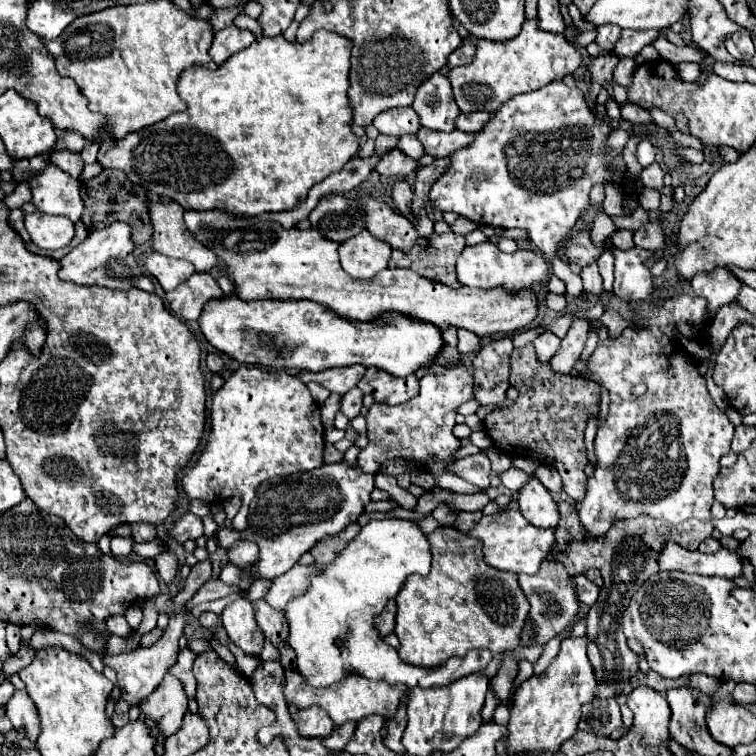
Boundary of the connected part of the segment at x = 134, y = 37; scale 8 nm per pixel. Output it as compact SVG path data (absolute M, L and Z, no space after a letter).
M147 1L137 5L117 5L103 11L87 13L75 19L55 41L43 41L53 55L59 75L75 79L77 87L89 101L89 109L107 117L105 127L113 137L125 137L131 131L139 131L151 123L157 123L173 113L183 111L187 105L177 95L175 83L179 73L193 65L213 67L209 47L213 31L207 21L193 19L177 9L171 1Z

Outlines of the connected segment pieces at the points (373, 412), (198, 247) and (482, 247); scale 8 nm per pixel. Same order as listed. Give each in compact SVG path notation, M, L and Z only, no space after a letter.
M453 367L443 375L423 375L421 391L409 403L401 403L395 407L373 403L367 413L367 437L369 445L361 449L357 457L357 465L365 473L377 473L379 465L387 459L415 459L423 465L431 465L431 457L439 457L443 461L453 461L453 451L459 449L459 439L453 435L457 407L469 399L473 399L473 377L465 371L465 367Z
M149 203L153 225L153 249L177 259L187 259L197 271L209 271L217 265L215 253L195 241L183 223L185 209L177 203Z
M483 241L477 245L467 245L457 259L457 281L465 287L479 287L479 289L493 289L497 285L515 291L521 287L533 287L537 281L547 277L547 261L543 255L535 251L517 249L515 253L503 253L497 245Z

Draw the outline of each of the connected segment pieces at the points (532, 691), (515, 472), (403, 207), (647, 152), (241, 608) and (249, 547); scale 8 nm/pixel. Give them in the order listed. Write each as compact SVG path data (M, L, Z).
M587 637L581 639L563 639L557 657L551 665L541 673L523 681L515 699L509 707L511 719L507 723L507 739L501 747L507 755L539 755L539 753L557 753L561 745L571 739L577 731L577 723L581 719L581 705L595 697L597 681L587 661Z
M507 469L505 473L501 473L501 481L503 485L509 489L509 491L517 491L519 485L527 479L527 473L525 471L519 471L519 469Z
M397 179L397 181L393 183L393 201L397 203L397 209L399 209L403 215L407 215L407 219L411 219L411 215L409 215L411 197L413 197L411 185L409 185L405 179Z
M647 139L637 145L637 161L643 167L649 167L651 163L655 163L655 147Z
M237 599L227 605L221 613L221 621L229 639L247 655L257 657L263 651L265 637L255 621L253 605L247 599Z
M240 541L227 552L227 557L237 565L247 565L259 557L259 548L251 541Z

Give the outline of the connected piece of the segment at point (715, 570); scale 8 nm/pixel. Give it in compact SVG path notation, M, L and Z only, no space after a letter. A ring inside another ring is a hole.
M669 543L659 555L659 569L735 579L743 575L743 561L745 561L743 555L723 547L711 555L705 555L705 553L689 551L689 549L683 549L681 545Z

